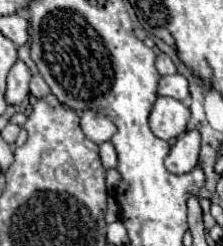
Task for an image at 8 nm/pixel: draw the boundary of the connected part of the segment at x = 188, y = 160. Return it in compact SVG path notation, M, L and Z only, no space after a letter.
M185 131L183 135L179 135L175 145L171 147L169 157L165 159L165 167L171 173L191 171L199 159L199 143L201 143L199 131Z

